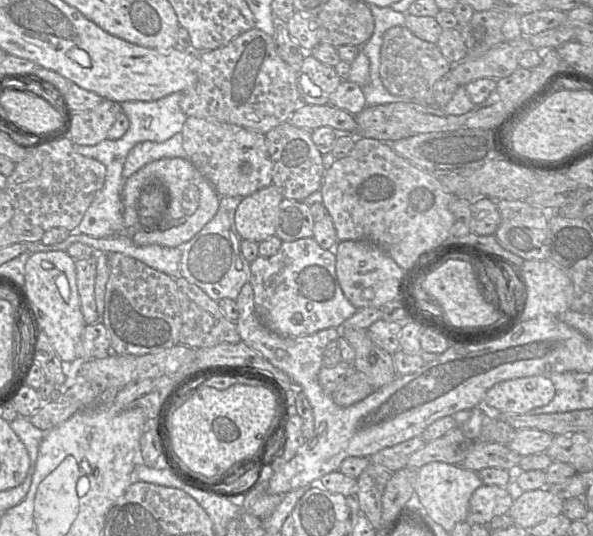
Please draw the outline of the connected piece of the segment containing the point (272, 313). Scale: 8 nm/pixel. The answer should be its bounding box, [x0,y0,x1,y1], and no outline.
[249,237,358,337]

